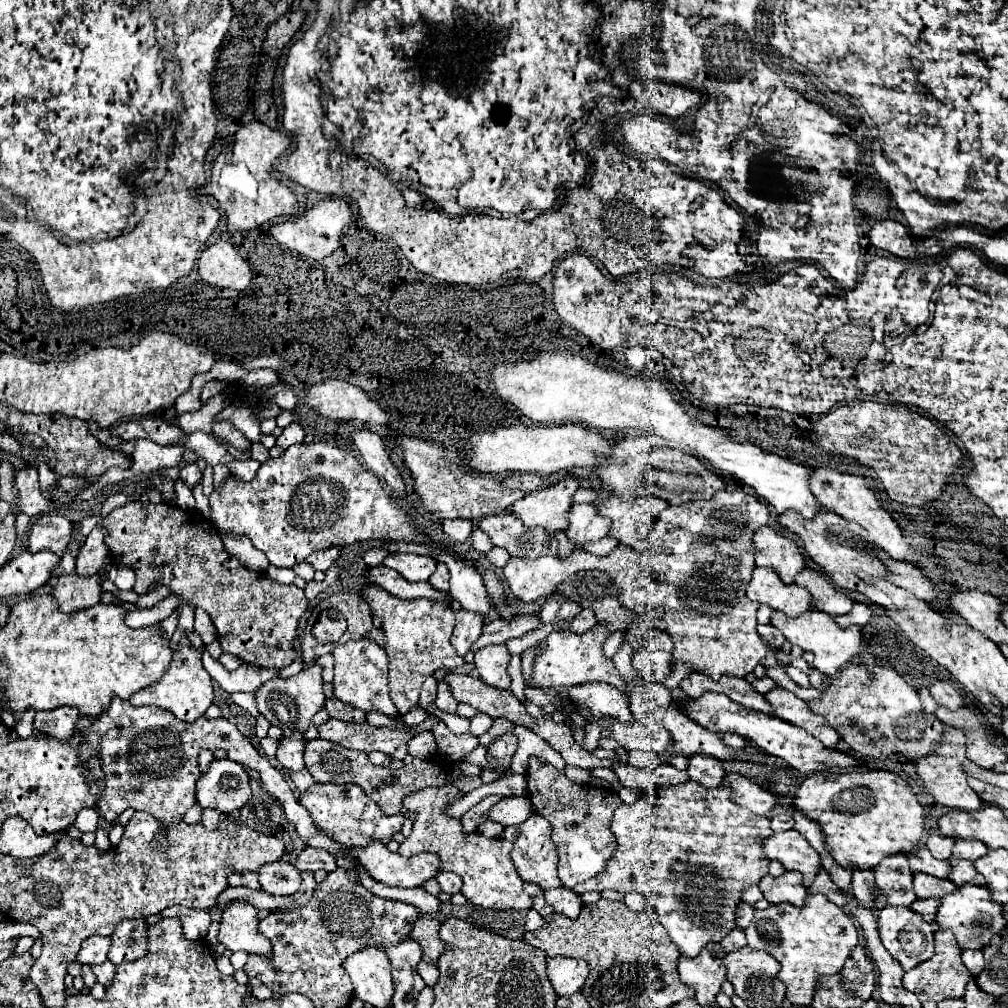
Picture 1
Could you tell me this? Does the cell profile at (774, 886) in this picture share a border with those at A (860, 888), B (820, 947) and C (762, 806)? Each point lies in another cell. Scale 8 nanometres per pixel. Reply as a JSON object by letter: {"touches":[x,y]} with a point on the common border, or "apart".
{"A":"apart","B":{"touches":[792,903]},"C":"apart"}

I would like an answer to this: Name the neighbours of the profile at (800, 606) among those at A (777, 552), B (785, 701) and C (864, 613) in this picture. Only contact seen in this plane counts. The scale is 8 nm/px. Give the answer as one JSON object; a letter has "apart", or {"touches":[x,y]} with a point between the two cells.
{"A":{"touches":[776,573]},"B":"apart","C":"apart"}

